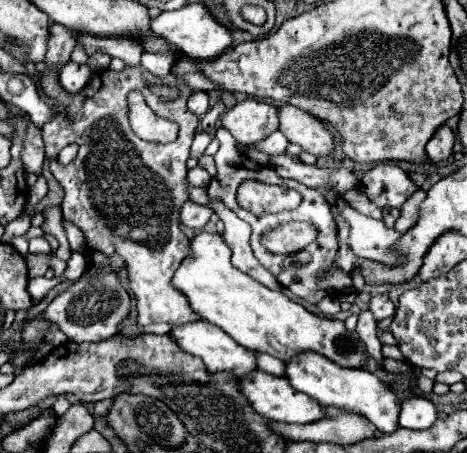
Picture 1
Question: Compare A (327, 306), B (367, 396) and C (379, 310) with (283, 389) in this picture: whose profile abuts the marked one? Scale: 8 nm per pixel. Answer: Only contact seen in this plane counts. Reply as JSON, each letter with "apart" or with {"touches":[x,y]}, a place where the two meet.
{"A":"apart","B":{"touches":[301,392]},"C":"apart"}

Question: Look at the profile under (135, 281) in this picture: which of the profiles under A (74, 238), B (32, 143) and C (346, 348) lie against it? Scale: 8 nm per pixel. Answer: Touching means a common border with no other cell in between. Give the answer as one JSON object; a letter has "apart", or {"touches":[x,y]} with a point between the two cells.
{"A":{"touches":[80,230]},"B":{"touches":[43,145]},"C":{"touches":[179,290]}}

